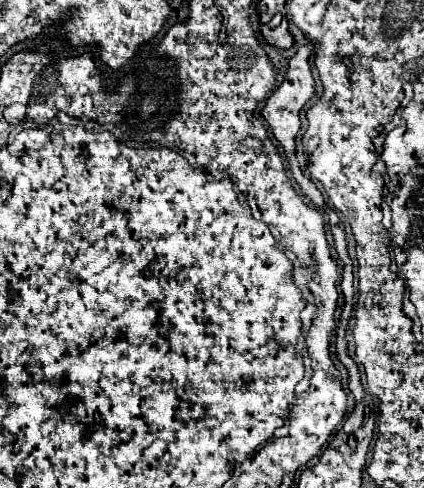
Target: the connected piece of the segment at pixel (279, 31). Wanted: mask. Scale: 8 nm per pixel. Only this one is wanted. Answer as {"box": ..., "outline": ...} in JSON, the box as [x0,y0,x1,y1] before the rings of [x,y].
{"box":[260,23,294,49],"outline":[[[280,23],[278,27],[262,27],[260,29],[264,41],[276,49],[290,49],[294,45],[294,39],[288,31],[288,23]]]}

